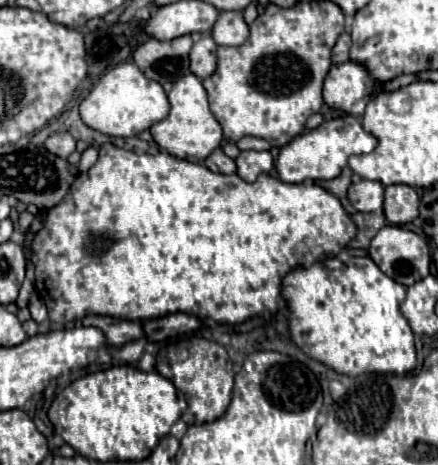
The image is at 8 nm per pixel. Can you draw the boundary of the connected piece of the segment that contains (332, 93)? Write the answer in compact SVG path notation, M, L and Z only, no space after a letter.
M356 62L334 64L324 80L324 102L356 118L362 116L368 100L376 94L376 82L368 76L366 68Z

